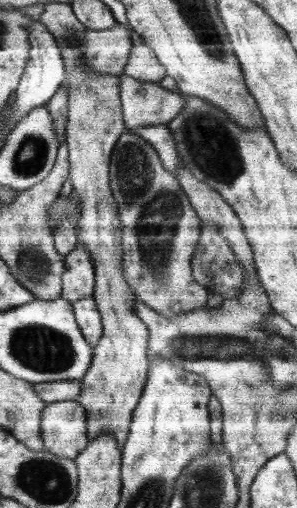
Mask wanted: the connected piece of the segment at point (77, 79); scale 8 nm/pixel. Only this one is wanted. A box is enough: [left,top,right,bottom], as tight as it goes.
[60,47,149,450]

